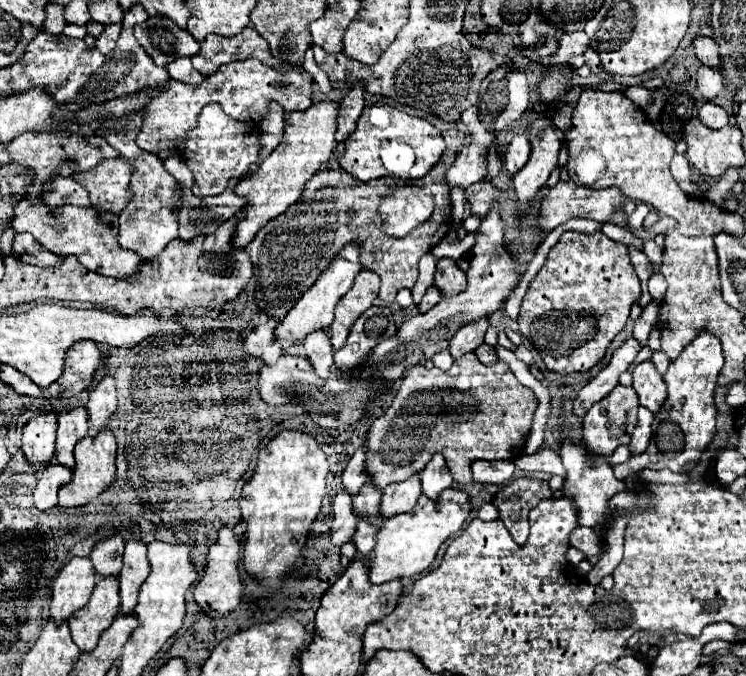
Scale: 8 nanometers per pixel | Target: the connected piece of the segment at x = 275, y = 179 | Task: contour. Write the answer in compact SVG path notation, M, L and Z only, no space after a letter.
M317 103L309 111L297 111L297 115L287 115L287 125L277 149L263 159L251 177L241 179L235 185L235 193L247 197L247 207L243 219L237 223L231 245L245 249L255 235L265 227L267 221L283 215L293 203L299 201L305 183L325 165L335 151L335 129L337 129L337 107L339 103Z

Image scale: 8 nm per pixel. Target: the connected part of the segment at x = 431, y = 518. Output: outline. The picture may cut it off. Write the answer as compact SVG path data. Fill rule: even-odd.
M449 489L441 493L441 503L437 503L437 507L433 507L433 503L429 503L425 495L421 495L411 513L385 519L379 527L375 549L371 551L369 581L373 585L381 585L385 581L413 577L427 571L435 561L443 541L463 527L469 513L471 513L471 505L467 493L459 489Z

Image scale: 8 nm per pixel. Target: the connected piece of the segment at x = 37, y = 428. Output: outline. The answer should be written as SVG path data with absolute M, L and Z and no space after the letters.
M53 413L39 415L23 427L23 453L29 465L49 465L55 453L57 417Z

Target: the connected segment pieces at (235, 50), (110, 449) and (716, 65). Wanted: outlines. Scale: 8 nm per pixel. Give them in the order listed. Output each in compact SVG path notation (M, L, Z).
M245 27L235 37L209 35L203 41L201 55L195 55L191 61L197 67L197 71L201 71L203 75L211 75L221 65L227 65L233 61L243 61L249 57L261 59L277 69L283 69L283 67L285 67L285 71L295 69L293 65L277 63L277 59L273 59L271 51L269 51L269 45L265 43L265 39L261 39L261 35L257 35L257 31L253 31L253 27Z
M109 429L101 431L101 435L81 439L81 443L77 443L77 447L75 447L77 465L75 465L75 471L73 471L73 481L69 483L69 487L63 487L59 491L59 505L61 507L81 507L81 505L87 505L93 499L97 499L103 491L107 491L109 485L115 479L116 454L116 439L111 435Z
M697 37L693 41L695 45L695 55L697 59L705 65L705 67L711 67L711 69L721 69L721 57L719 57L719 49L717 49L717 43L709 37Z

